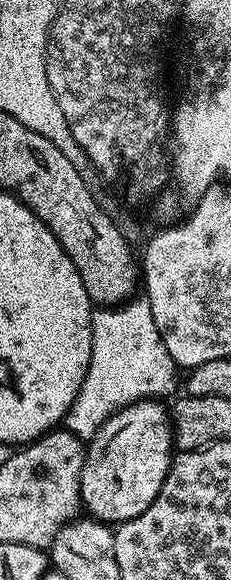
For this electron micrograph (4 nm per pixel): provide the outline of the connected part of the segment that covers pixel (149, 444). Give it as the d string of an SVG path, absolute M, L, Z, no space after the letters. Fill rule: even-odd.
M144 400L118 410L90 439L85 450L83 468L79 471L79 497L90 517L108 524L122 524L141 516L149 504L161 492L167 469L173 457L173 435L169 421L169 410L159 400Z

